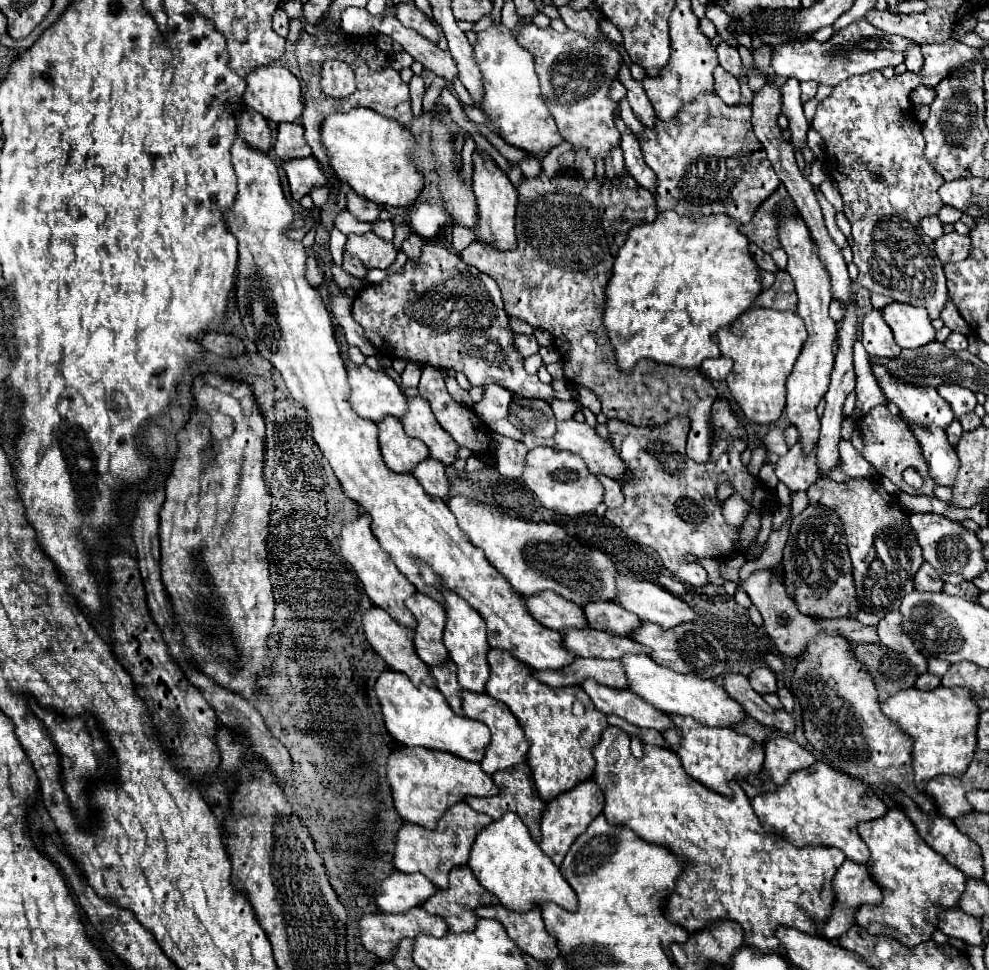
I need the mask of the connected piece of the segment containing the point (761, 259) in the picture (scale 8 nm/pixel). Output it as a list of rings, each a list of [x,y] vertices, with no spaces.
[[[751,245],[751,255],[753,255],[753,259],[757,261],[759,269],[769,271],[769,273],[777,273],[777,271],[779,271],[779,269],[777,269],[777,265],[773,263],[771,255],[769,255],[769,253],[765,253],[765,251],[761,251],[757,245]]]

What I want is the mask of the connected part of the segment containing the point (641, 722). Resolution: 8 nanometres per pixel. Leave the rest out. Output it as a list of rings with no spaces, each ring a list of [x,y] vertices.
[[[586,679],[581,687],[589,695],[595,707],[606,715],[623,717],[625,721],[637,727],[647,727],[657,731],[667,731],[675,727],[669,713],[663,713],[653,705],[647,705],[647,701],[643,701],[639,695],[635,695],[629,689],[605,687],[595,683],[593,679]]]

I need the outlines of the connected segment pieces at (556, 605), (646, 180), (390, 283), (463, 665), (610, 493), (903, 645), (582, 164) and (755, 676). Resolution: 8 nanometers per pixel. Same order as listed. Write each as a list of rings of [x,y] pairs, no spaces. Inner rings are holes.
[[[543,591],[533,597],[525,597],[529,613],[543,627],[565,631],[565,629],[585,629],[587,619],[579,605],[563,599],[553,591]]]
[[[615,117],[615,125],[621,133],[621,151],[623,151],[623,159],[625,159],[625,167],[631,173],[631,177],[635,177],[635,181],[639,181],[639,185],[643,185],[645,189],[649,189],[651,193],[655,191],[655,173],[647,167],[647,163],[643,161],[643,153],[639,149],[639,143],[635,139],[635,135],[631,135],[631,131],[625,127],[625,123],[621,119]]]
[[[427,243],[423,247],[421,261],[417,261],[415,265],[407,263],[401,271],[383,279],[377,285],[363,285],[353,301],[351,315],[365,329],[367,339],[373,343],[379,355],[415,363],[441,365],[445,369],[463,373],[471,385],[497,383],[511,393],[519,393],[523,397],[543,401],[553,399],[553,387],[543,385],[537,375],[529,375],[523,367],[523,355],[513,343],[513,333],[509,327],[507,313],[503,309],[497,283],[489,275],[467,265],[457,253],[447,251],[439,245]]]
[[[443,589],[443,597],[447,601],[447,625],[445,625],[445,637],[443,643],[449,651],[451,661],[457,665],[457,677],[459,685],[471,693],[485,693],[485,685],[489,681],[489,663],[487,663],[487,653],[489,653],[489,643],[487,643],[487,633],[485,633],[485,621],[475,613],[459,595],[447,593]]]
[[[599,475],[599,481],[601,481],[603,487],[605,487],[605,499],[603,499],[603,503],[605,503],[609,509],[623,505],[623,499],[625,499],[625,497],[623,497],[621,485],[617,485],[615,479],[605,477],[605,475]]]
[[[891,611],[887,613],[879,625],[877,625],[877,633],[879,633],[879,639],[885,647],[897,651],[897,653],[903,653],[913,665],[917,665],[919,669],[919,675],[921,673],[927,673],[927,661],[925,657],[915,649],[913,641],[903,633],[903,627],[901,627],[901,621],[903,621],[903,615],[901,611]]]
[[[577,149],[575,151],[575,169],[585,177],[585,179],[593,179],[595,177],[595,163],[589,157],[589,153],[585,149]]]
[[[767,667],[753,669],[753,671],[751,671],[751,687],[753,687],[759,695],[775,693],[775,691],[777,691],[777,681],[775,681],[773,671],[767,669]]]

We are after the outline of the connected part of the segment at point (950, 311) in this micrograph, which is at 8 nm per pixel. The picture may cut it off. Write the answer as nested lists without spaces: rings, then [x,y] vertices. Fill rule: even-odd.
[[[951,299],[947,301],[947,305],[945,305],[945,309],[943,309],[943,313],[941,313],[941,319],[943,319],[943,323],[951,329],[951,331],[961,331],[961,333],[969,333],[969,325],[963,321],[963,317],[959,315],[959,311],[957,311],[957,307],[951,303]]]

